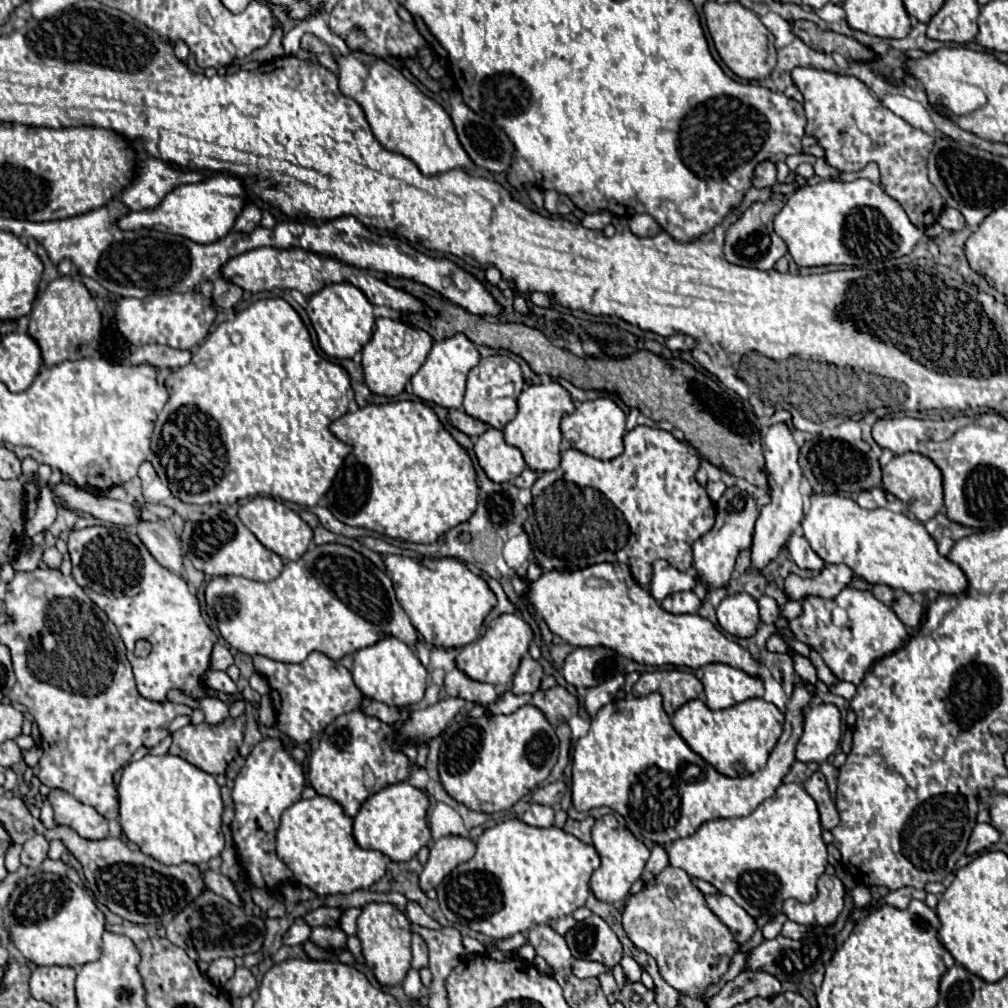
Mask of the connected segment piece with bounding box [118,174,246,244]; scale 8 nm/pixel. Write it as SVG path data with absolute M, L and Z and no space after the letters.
M218 174L198 184L180 184L172 192L164 196L164 200L152 210L128 212L118 220L120 230L142 230L152 228L160 232L170 232L184 236L198 244L208 244L224 238L234 226L236 216L242 212L246 204L244 198L244 184L240 178L232 178L230 174Z

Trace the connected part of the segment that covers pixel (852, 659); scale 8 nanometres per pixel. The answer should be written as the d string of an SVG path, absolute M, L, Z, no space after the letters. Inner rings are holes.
M844 588L836 598L818 598L810 596L802 602L802 614L788 622L788 630L794 634L796 640L804 642L808 648L816 650L832 674L842 682L852 682L858 686L864 678L864 672L886 654L892 654L900 644L906 640L908 632L904 624L898 620L894 610L872 596L868 590L858 588ZM834 606L840 606L848 612L848 622L842 628L832 624L830 612Z

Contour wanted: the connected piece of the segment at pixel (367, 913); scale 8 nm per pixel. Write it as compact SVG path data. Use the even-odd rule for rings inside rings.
M368 904L362 908L362 914L358 918L358 938L362 942L362 954L366 958L366 966L372 968L372 974L380 986L394 988L402 984L402 980L410 970L412 932L408 930L408 926L410 926L408 918L392 904Z

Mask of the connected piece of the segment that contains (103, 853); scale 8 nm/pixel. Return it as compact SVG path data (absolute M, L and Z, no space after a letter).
M30 818L30 826L46 840L62 840L68 852L82 864L84 878L96 900L116 916L134 924L166 926L176 914L180 914L204 890L208 890L204 882L204 870L196 864L164 866L140 854L140 850L128 848L120 838L108 836L102 840L86 840L78 836L70 826L56 824L54 828L46 828L38 818Z

